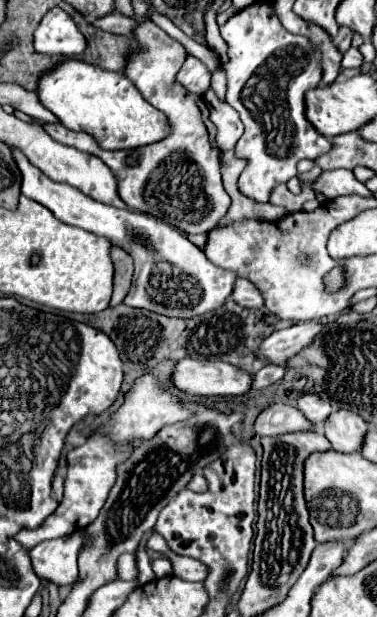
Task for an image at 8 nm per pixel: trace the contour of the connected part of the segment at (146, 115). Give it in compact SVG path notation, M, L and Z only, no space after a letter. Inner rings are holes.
M70 59L44 73L40 79L38 97L44 107L60 117L64 127L94 135L102 149L136 149L162 141L170 133L166 115L154 109L124 73L104 71L82 61Z

